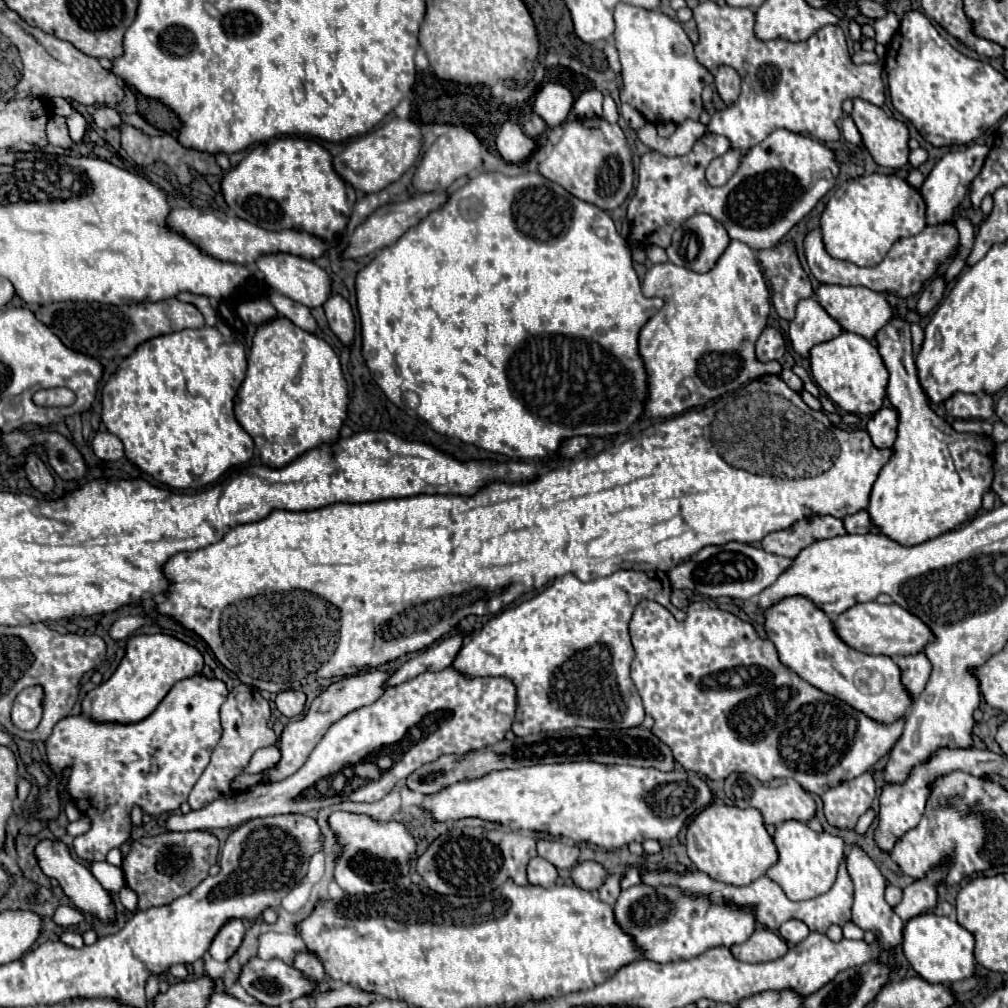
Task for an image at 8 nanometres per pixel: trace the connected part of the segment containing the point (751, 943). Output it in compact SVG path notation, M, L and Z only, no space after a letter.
M757 929L745 943L733 945L731 951L733 951L733 955L739 961L763 963L763 961L773 961L773 959L783 957L789 951L789 947L773 931L769 931L769 929Z

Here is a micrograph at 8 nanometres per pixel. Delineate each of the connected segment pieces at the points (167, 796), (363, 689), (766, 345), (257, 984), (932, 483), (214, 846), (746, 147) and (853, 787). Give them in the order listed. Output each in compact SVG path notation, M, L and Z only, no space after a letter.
M195 675L195 677L189 677L189 679L183 679L183 681L177 681L173 685L173 689L167 693L167 697L159 703L159 707L143 721L135 723L135 725L107 725L107 723L93 723L89 721L87 717L83 715L75 715L75 717L65 717L63 721L59 721L51 733L51 737L47 739L47 755L49 755L49 761L51 761L51 769L53 771L61 771L63 767L71 765L73 771L71 771L71 777L69 777L69 795L71 795L71 801L77 805L77 809L87 815L91 819L91 829L85 833L85 835L79 835L75 837L75 843L73 843L73 849L75 853L85 859L85 861L105 861L109 849L113 847L121 847L127 839L129 839L129 831L131 831L131 819L129 819L129 813L131 813L131 807L133 805L139 805L143 809L143 813L149 813L149 815L161 815L161 813L173 813L175 809L179 809L179 805L183 801L187 801L187 795L189 791L193 789L195 781L199 779L199 773L203 773L203 769L207 767L207 761L221 737L221 721L219 721L219 707L223 705L223 701L227 699L227 687L223 681L219 679L207 679L203 675Z
M367 671L365 673L359 673L359 675L353 675L353 677L343 677L335 683L331 683L319 697L313 699L309 711L297 719L297 721L291 721L289 725L285 725L283 733L281 733L281 739L279 739L279 749L281 749L281 759L275 767L271 769L265 769L261 775L263 775L263 783L275 783L275 781L281 781L281 779L287 779L289 775L293 775L297 769L303 767L303 763L307 761L307 757L311 755L311 751L315 749L315 745L323 739L323 735L327 733L327 729L339 721L341 717L345 717L347 713L355 711L355 709L361 709L365 705L371 705L381 693L383 693L383 683L387 681L387 673L385 671Z
M765 327L761 337L757 339L757 357L759 361L773 361L781 359L785 353L785 341L779 331L773 327Z
M249 959L249 963L241 967L237 983L263 1005L283 1005L317 991L313 981L307 981L295 967L279 959Z
M897 307L893 309L891 321L881 327L875 335L877 349L881 353L881 359L889 371L889 383L887 383L887 399L891 401L891 407L899 415L897 425L897 441L893 445L893 453L889 463L881 469L879 479L873 485L871 491L871 503L867 507L871 521L881 529L881 533L887 533L887 537L895 537L901 545L919 545L919 541L929 541L931 537L937 537L939 533L951 531L961 523L971 521L977 511L981 509L981 499L987 491L991 491L993 483L993 453L995 443L987 435L979 433L957 433L953 431L929 405L919 381L917 381L917 369L913 361L913 343L911 343L911 329L909 321L903 321L897 315Z
M165 831L133 841L121 867L127 887L133 889L139 897L139 911L155 905L167 905L177 897L191 893L209 875L209 867L217 863L217 853L219 839L209 831Z
M703 1L693 9L693 19L699 29L699 41L695 43L695 57L697 61L707 67L709 71L727 65L737 71L741 77L741 95L737 103L733 103L729 109L716 111L707 125L708 131L723 135L729 139L731 147L725 155L713 159L707 167L707 181L717 187L725 185L731 175L737 171L741 159L759 145L769 133L775 129L787 129L793 133L805 133L811 137L817 137L819 141L839 141L841 131L837 127L839 119L843 117L841 103L845 99L869 99L875 105L883 105L883 79L881 79L881 65L855 65L847 47L847 39L841 27L827 25L821 27L817 33L813 33L807 41L791 43L783 39L773 41L759 41L751 29L751 9L739 9L739 7L717 7L713 1Z
M863 773L839 787L823 793L825 817L835 827L855 827L857 819L873 805L875 781L871 773Z

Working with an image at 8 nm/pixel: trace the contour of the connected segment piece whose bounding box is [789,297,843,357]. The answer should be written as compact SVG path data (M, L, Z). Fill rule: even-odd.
M809 297L799 301L797 305L797 315L789 327L789 337L793 349L799 355L807 357L811 345L829 341L831 337L837 337L841 331L841 325L817 303L817 299Z

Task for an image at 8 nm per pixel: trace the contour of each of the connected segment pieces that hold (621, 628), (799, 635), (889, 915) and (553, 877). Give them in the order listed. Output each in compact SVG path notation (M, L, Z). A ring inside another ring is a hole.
M617 571L609 577L583 583L575 575L567 573L565 577L555 579L553 585L549 585L533 599L489 619L477 635L473 635L467 643L463 643L451 667L457 673L461 673L465 679L505 677L515 685L517 711L515 711L515 721L511 725L511 731L517 737L525 737L539 731L551 731L551 729L567 729L567 727L569 729L639 727L643 723L645 711L637 687L629 677L629 665L633 659L633 645L627 631L629 619L633 615L635 605L643 597L659 597L659 603L667 607L677 621L683 621L687 617L685 611L671 605L669 595L671 595L671 585L667 581L667 575L661 575L661 579L657 579L647 573Z
M803 595L785 597L763 609L761 613L765 617L763 627L767 631L767 637L775 645L779 661L787 669L791 669L823 693L829 693L867 713L879 723L891 723L905 717L907 709L911 707L911 699L901 685L901 673L893 659L885 655L867 655L849 647L837 635L831 617L823 613L823 609L819 609L811 599Z
M853 843L845 855L847 859L847 871L855 883L855 903L853 903L853 923L861 929L869 929L875 933L875 937L879 939L883 949L893 949L901 943L901 935L903 935L903 927L905 923L899 919L899 915L893 913L891 905L885 901L883 891L885 891L885 877L881 875L877 863L857 845Z
M533 857L527 865L527 879L531 885L551 887L557 881L557 869L543 857Z

